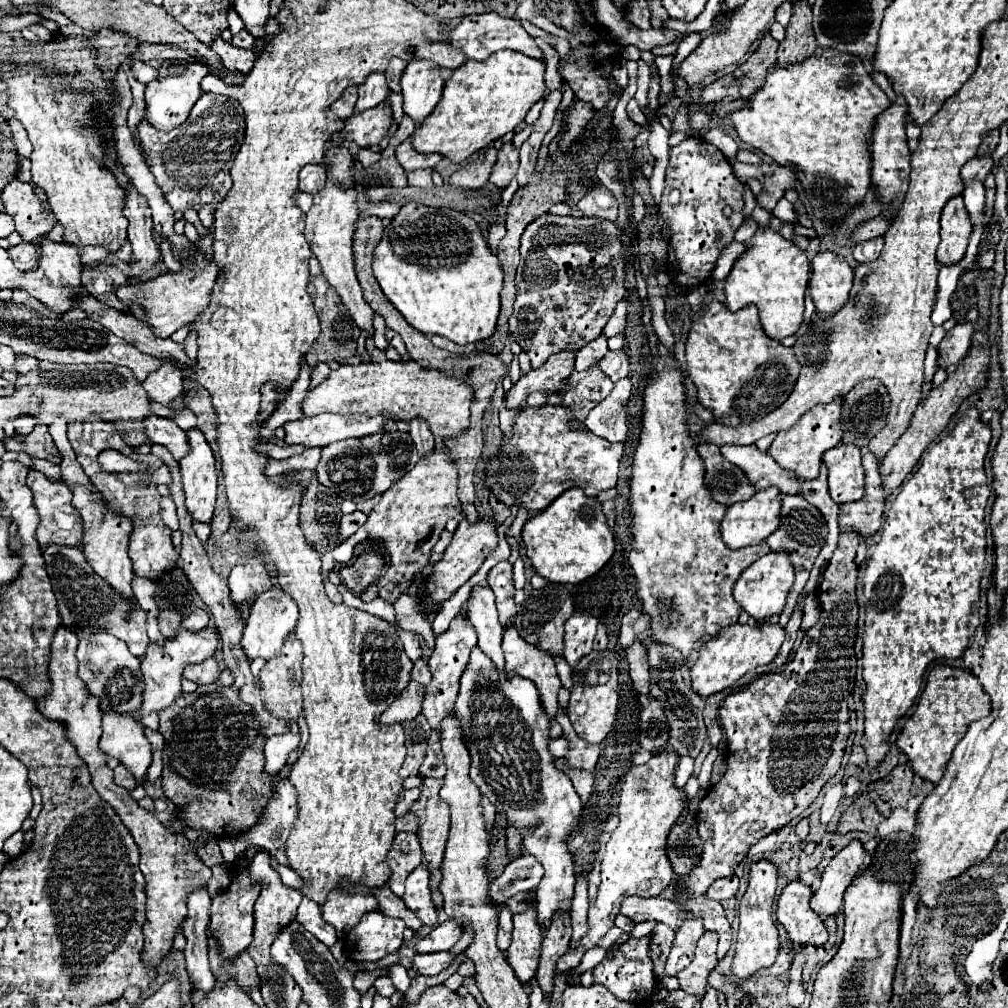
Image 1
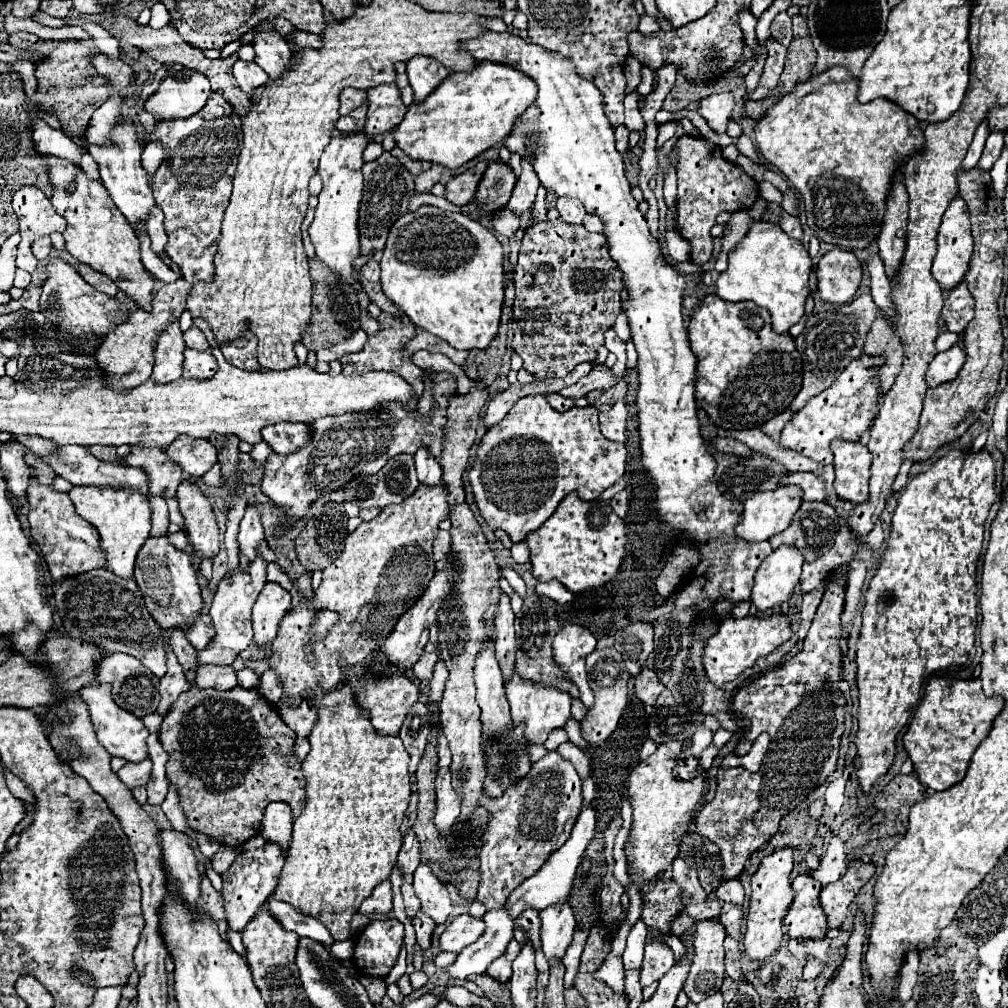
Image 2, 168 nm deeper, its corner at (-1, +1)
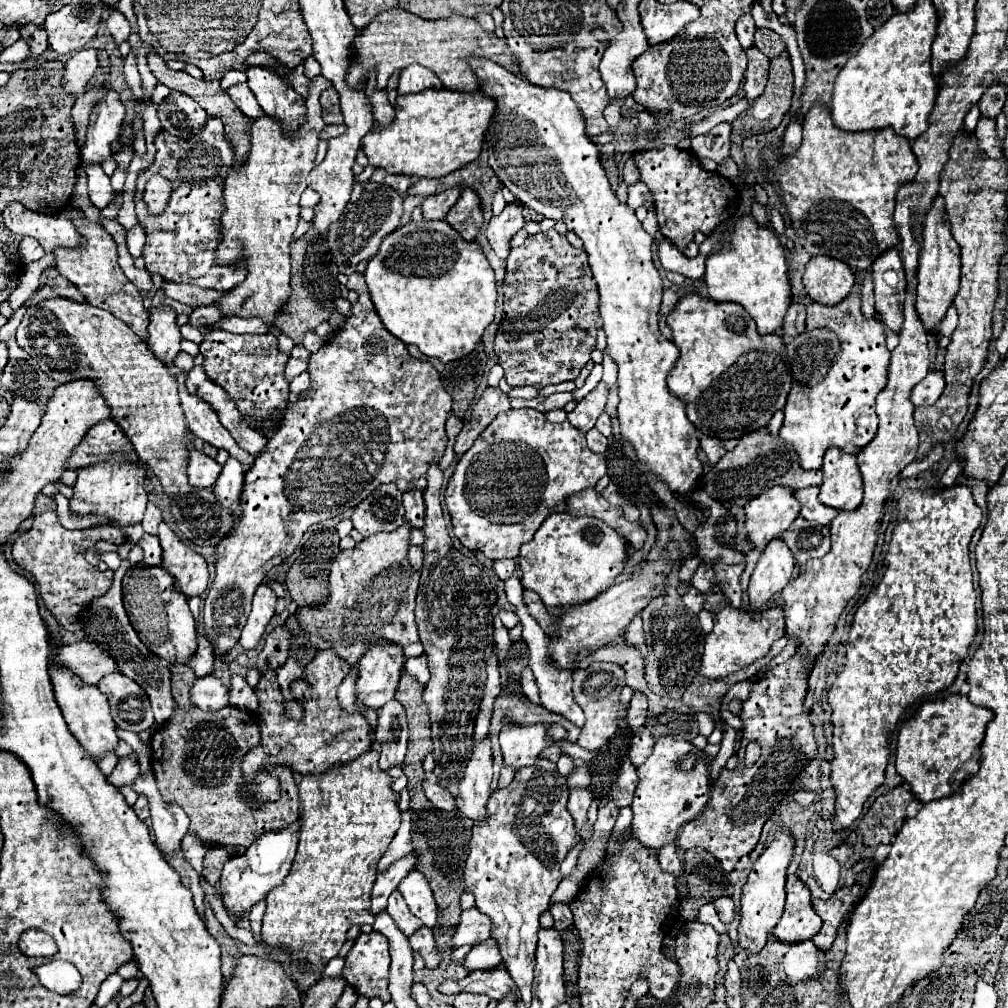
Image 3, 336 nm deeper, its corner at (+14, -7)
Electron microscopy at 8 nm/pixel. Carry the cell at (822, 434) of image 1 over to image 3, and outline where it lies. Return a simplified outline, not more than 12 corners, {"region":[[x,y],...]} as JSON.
{"region":[[860,284],[806,330],[834,330],[822,382],[794,384],[780,438],[804,470],[830,446],[858,454],[878,430],[884,324],[860,312]]}

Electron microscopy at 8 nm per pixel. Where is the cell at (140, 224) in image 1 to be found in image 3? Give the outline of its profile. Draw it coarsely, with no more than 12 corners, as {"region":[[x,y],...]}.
{"region":[[108,90],[90,112],[82,166],[112,156],[124,104]]}

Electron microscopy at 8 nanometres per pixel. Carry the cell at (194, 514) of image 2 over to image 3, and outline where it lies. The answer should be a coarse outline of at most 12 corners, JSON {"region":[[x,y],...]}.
{"region":[[164,522],[160,568],[186,598],[208,586],[206,560]]}

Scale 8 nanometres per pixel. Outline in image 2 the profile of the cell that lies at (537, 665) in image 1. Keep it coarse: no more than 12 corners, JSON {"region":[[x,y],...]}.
{"region":[[515,670],[505,684],[513,722],[543,744],[571,716],[571,696]]}

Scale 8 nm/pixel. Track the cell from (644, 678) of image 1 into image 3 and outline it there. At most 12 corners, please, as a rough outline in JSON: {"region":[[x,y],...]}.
{"region":[[634,694],[626,722],[636,732],[646,724],[646,696]]}

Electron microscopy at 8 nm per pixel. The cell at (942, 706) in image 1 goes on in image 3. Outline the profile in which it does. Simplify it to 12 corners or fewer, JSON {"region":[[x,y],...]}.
{"region":[[924,702],[898,736],[896,770],[922,804],[978,772],[992,710]]}

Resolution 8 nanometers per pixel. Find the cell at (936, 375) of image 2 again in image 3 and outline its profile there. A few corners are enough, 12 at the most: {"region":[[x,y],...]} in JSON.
{"region":[[932,370],[914,386],[916,408],[930,406],[944,390],[942,372]]}

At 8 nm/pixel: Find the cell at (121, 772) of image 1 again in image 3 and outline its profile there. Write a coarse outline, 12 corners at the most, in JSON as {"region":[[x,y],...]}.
{"region":[[132,752],[118,760],[108,776],[116,788],[132,786],[140,774],[138,756]]}

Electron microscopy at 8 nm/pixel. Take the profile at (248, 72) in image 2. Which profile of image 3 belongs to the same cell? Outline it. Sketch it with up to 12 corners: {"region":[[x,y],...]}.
{"region":[[236,84],[228,96],[248,118],[264,116],[252,90]]}

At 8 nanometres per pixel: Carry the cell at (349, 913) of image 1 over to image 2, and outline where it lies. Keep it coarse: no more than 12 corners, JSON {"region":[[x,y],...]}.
{"region":[[385,880],[363,900],[357,914],[389,914],[391,882]]}

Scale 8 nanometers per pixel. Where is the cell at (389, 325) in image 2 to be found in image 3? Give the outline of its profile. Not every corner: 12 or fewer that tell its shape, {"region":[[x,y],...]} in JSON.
{"region":[[362,274],[246,472],[204,600],[214,658],[256,588],[380,484],[424,490],[452,398]]}

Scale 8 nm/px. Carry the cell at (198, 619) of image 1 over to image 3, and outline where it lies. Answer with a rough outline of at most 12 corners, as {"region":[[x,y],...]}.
{"region":[[198,636],[196,658],[188,666],[196,678],[214,674],[214,648]]}

